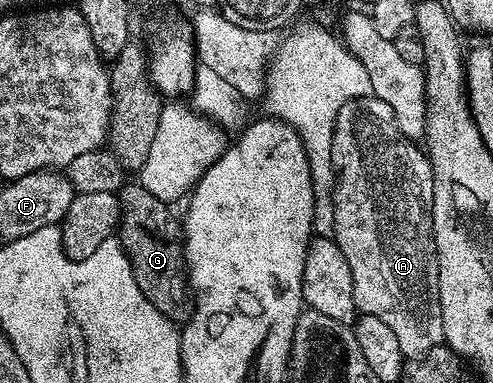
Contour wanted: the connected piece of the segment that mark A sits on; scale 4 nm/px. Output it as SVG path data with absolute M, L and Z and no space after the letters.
M361 97L351 99L336 118L334 133L332 134L332 164L336 167L336 192L331 201L334 205L334 225L332 235L342 249L342 257L346 257L346 265L350 265L350 277L354 277L354 301L357 312L373 315L386 321L390 330L398 337L398 345L402 345L402 353L406 357L423 357L430 349L444 343L444 326L442 325L442 309L440 308L440 294L438 293L438 261L436 260L436 242L432 228L432 198L434 197L434 173L432 162L423 150L420 151L413 140L404 136L398 127L398 121L386 105L386 101L375 97Z

